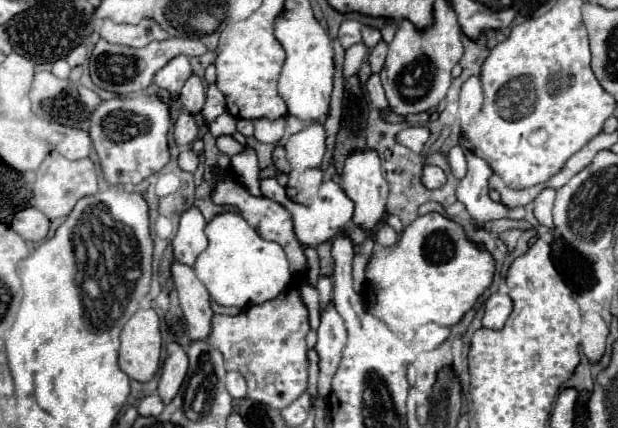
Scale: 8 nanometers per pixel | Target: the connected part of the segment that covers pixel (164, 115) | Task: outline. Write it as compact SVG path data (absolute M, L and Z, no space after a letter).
M153 96L113 98L101 102L91 116L89 136L97 150L103 176L111 186L139 184L169 162L167 132L171 128L169 106Z

